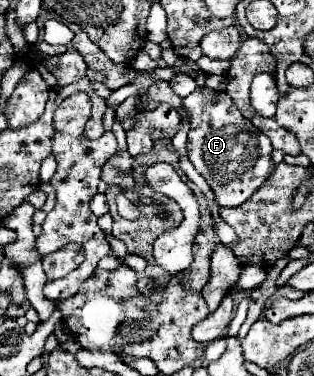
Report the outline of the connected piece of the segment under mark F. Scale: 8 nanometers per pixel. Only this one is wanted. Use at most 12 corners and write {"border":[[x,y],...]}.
{"border":[[185,97],[187,155],[221,207],[273,173],[271,141],[229,101]]}

